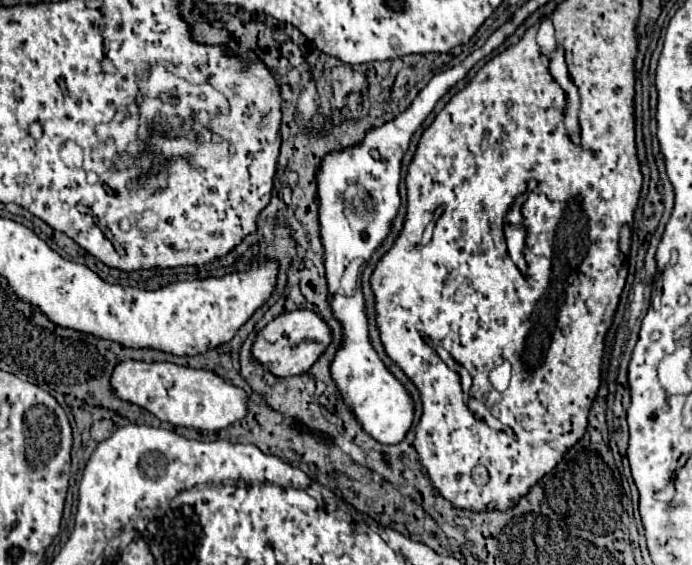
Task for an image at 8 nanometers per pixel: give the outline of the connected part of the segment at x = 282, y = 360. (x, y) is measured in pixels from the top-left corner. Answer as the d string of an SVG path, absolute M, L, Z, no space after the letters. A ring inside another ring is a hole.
M297 309L291 313L283 313L273 319L255 339L253 343L253 357L261 365L265 365L277 377L291 377L301 375L311 369L311 365L319 359L321 353L331 343L331 329L321 315L309 309Z

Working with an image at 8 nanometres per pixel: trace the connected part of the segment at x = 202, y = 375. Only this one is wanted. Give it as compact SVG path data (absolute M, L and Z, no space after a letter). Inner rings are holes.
M123 361L113 371L111 385L121 399L151 411L155 417L169 421L171 425L217 431L245 419L247 415L249 395L241 387L205 369L181 367L175 363Z

